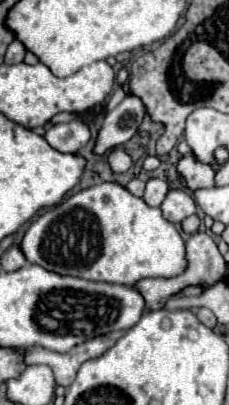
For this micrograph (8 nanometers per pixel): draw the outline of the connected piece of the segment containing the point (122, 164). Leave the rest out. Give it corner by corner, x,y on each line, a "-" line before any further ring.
116,148
108,154
108,160
110,160
110,166
114,172
126,172
130,166
132,166
132,158
124,152
124,148

